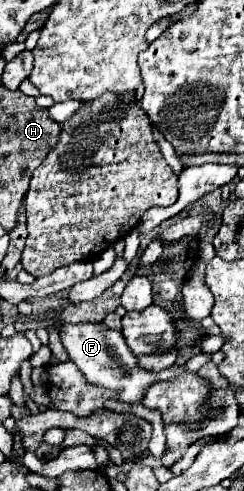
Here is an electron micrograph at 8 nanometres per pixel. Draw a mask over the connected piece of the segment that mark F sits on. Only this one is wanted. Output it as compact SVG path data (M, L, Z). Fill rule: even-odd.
M102 322L100 324L64 324L60 326L62 344L68 352L68 356L74 360L74 364L80 368L80 372L86 376L86 380L94 386L118 390L118 400L128 404L138 404L144 398L146 388L152 382L168 380L185 372L184 368L167 368L158 373L142 370L138 366L136 356L126 346L124 336L116 330L108 330Z

